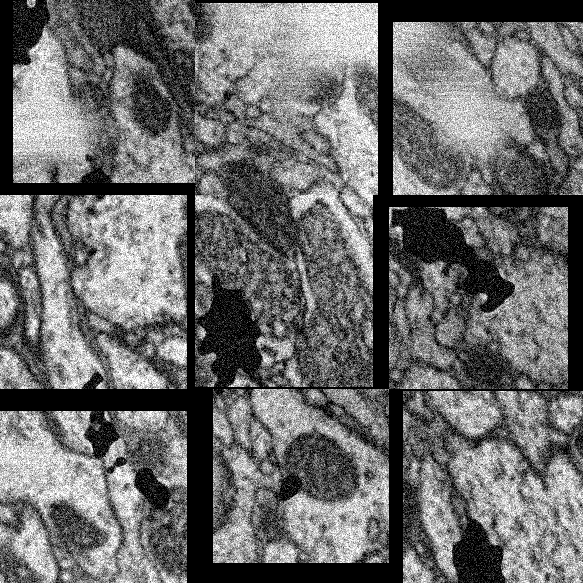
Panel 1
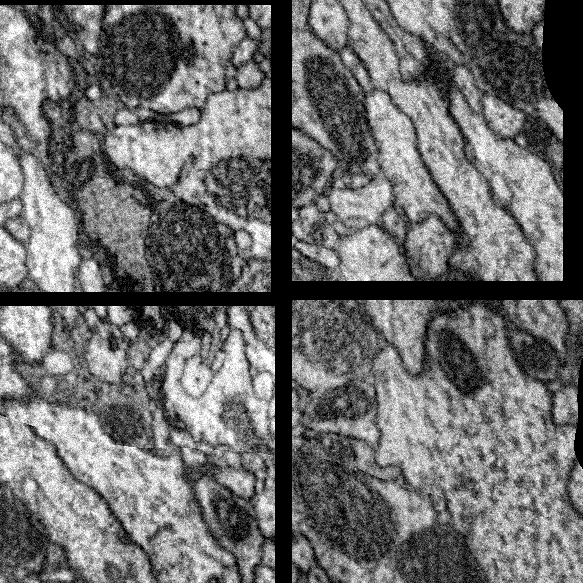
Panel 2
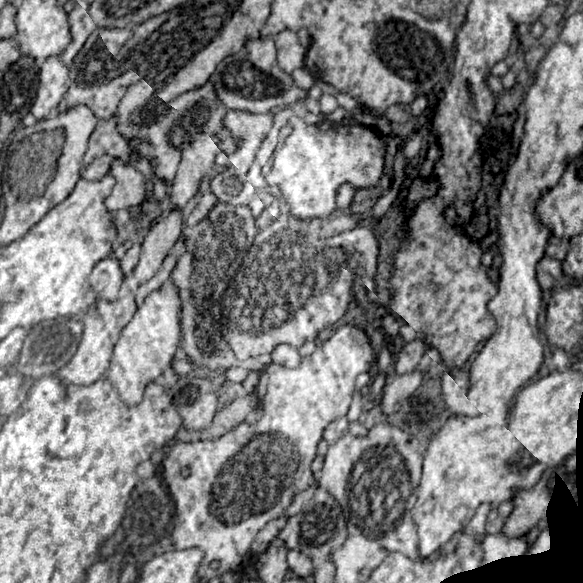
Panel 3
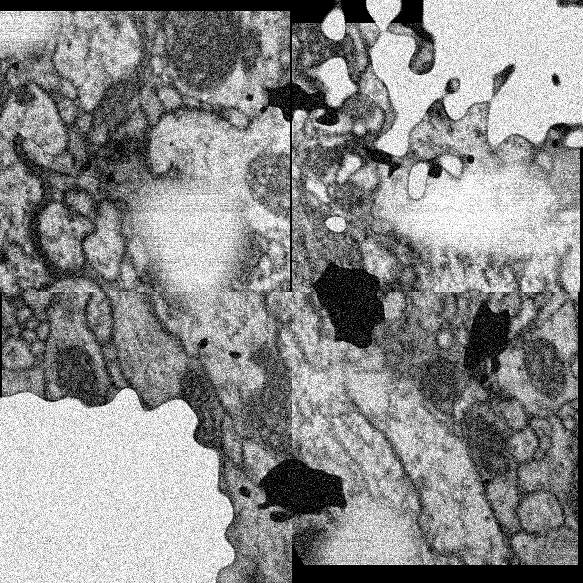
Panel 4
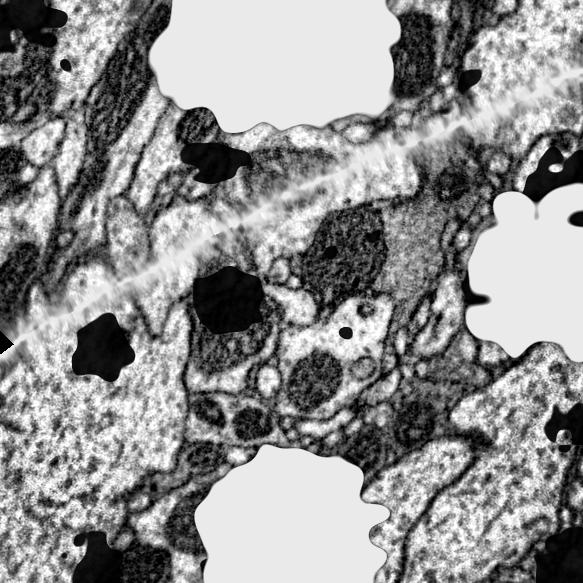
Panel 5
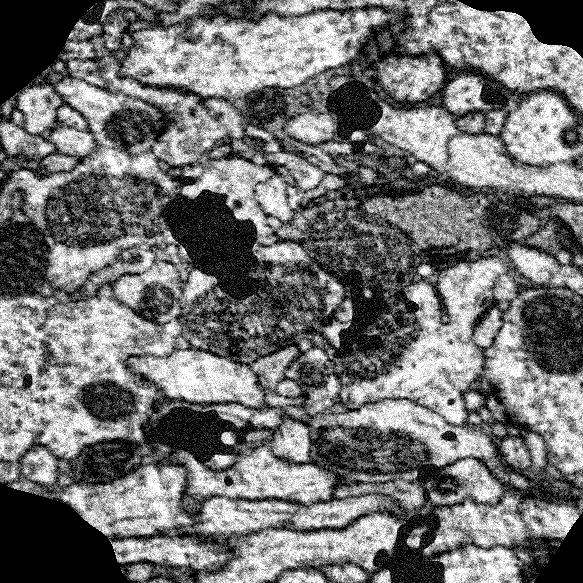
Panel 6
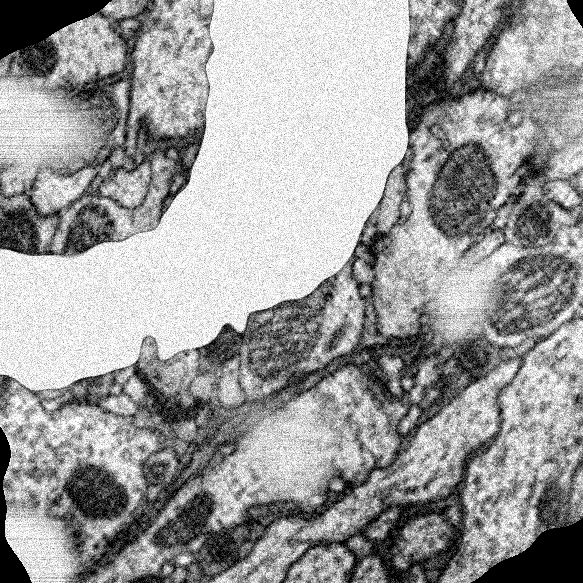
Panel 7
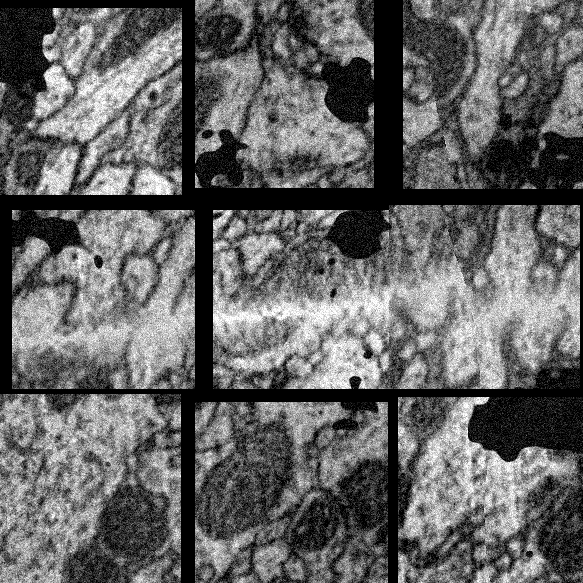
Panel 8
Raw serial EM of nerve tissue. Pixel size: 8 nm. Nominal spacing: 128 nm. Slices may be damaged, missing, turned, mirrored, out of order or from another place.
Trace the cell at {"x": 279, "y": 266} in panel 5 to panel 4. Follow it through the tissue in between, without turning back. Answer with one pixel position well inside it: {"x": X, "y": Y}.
{"x": 276, "y": 253}

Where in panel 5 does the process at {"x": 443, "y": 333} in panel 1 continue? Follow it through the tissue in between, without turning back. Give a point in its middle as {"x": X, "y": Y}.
{"x": 127, "y": 236}

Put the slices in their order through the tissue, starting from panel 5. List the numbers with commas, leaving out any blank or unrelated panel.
5, 4, 2, 6, 8, 3, 7, 1

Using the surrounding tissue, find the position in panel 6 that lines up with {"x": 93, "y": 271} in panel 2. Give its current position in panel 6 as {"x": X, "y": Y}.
{"x": 401, "y": 166}

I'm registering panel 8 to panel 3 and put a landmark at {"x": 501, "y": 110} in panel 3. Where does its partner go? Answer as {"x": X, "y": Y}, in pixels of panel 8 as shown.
{"x": 518, "y": 111}

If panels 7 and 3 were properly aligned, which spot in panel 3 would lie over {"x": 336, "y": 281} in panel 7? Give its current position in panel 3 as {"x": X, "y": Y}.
{"x": 289, "y": 324}

